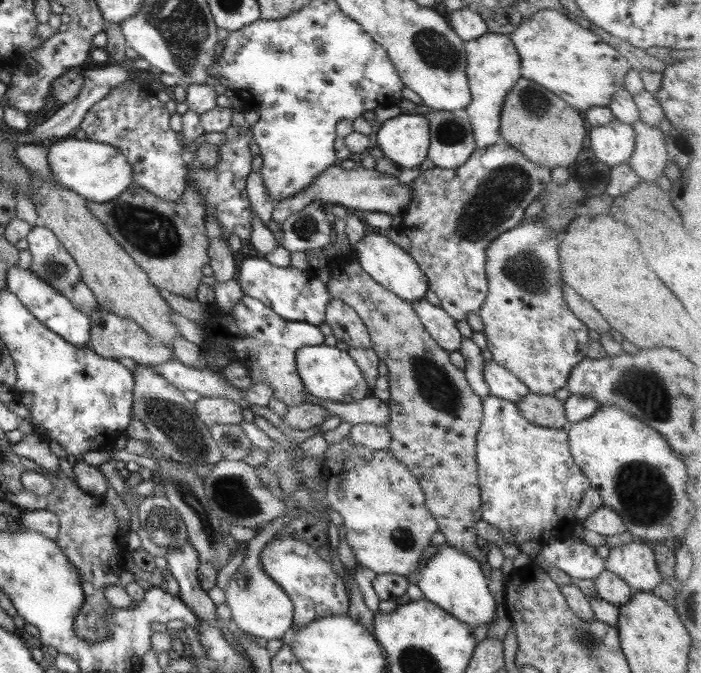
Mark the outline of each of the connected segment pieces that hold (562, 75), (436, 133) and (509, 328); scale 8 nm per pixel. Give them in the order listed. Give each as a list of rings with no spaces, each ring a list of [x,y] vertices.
[[[540,10],[508,34],[521,58],[521,77],[544,86],[577,111],[593,106],[608,106],[614,94],[623,89],[631,70],[628,59],[591,30],[580,26],[565,14]]]
[[[435,110],[423,115],[428,119],[431,138],[427,158],[441,169],[461,167],[476,148],[471,122],[466,118],[456,116],[453,111]]]
[[[529,221],[492,239],[492,242],[489,242],[485,250],[486,262],[484,272],[488,285],[488,294],[485,296],[482,306],[479,308],[479,315],[484,325],[483,333],[487,338],[487,349],[493,354],[493,361],[500,364],[500,366],[504,366],[504,368],[508,369],[510,372],[513,372],[516,378],[519,378],[520,382],[523,382],[529,388],[530,393],[542,396],[554,396],[556,390],[567,386],[567,380],[572,369],[587,356],[587,342],[590,341],[590,337],[588,337],[589,328],[579,318],[576,318],[576,315],[569,309],[563,297],[561,284],[564,282],[561,280],[561,268],[558,256],[558,234],[560,233],[562,232],[548,230],[543,224],[539,224],[539,222]]]

